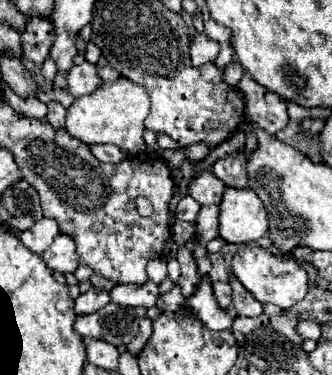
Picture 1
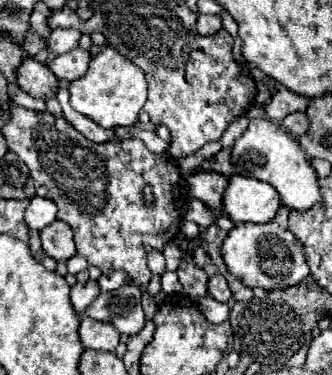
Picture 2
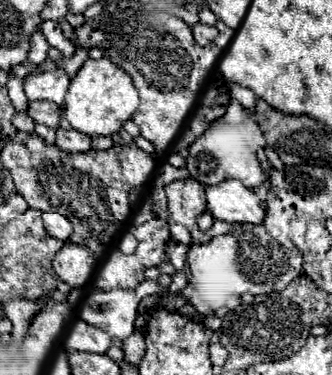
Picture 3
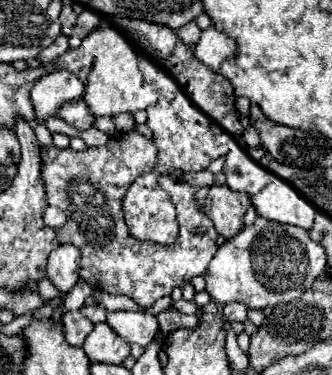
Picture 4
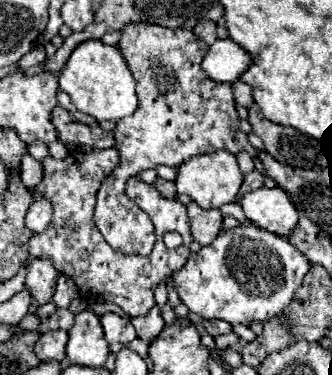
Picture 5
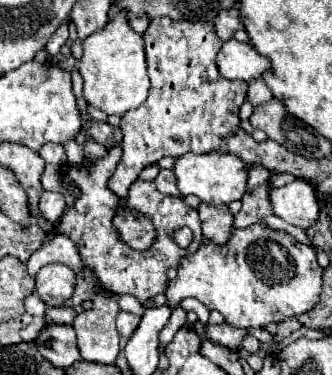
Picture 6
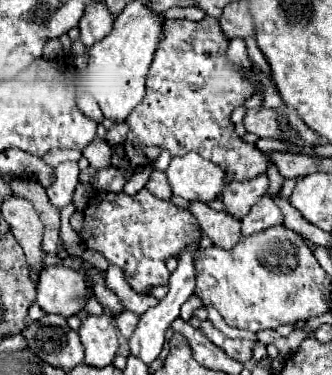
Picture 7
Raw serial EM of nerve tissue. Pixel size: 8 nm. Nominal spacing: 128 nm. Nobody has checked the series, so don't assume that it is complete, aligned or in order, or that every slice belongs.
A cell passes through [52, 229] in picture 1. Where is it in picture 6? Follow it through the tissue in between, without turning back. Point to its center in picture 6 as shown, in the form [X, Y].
[52, 206]

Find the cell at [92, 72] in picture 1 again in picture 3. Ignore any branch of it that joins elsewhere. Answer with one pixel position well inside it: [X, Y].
[54, 86]

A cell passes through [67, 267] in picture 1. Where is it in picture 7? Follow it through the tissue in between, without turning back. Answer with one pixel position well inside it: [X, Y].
[61, 290]

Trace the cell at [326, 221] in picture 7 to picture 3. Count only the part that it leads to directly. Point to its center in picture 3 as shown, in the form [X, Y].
[231, 201]

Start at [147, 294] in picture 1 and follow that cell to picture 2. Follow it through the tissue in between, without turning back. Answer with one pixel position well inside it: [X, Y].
[108, 282]

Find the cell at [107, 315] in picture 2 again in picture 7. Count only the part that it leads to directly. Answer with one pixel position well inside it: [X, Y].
[127, 321]

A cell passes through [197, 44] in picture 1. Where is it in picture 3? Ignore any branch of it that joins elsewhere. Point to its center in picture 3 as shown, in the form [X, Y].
[204, 34]

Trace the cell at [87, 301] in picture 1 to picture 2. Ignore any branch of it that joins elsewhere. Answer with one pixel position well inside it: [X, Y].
[82, 294]

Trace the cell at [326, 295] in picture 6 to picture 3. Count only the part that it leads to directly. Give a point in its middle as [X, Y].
[276, 325]

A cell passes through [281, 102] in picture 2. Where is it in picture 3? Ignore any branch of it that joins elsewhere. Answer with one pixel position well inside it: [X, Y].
[236, 115]

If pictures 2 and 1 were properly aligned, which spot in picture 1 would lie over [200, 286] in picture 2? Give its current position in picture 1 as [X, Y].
[206, 302]

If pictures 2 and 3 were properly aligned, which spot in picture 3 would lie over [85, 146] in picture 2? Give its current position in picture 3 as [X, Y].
[77, 161]

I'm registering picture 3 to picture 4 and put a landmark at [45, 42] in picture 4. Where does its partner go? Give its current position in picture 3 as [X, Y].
[29, 47]

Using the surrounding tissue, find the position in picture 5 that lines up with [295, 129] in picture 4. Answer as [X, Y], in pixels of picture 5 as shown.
[301, 132]

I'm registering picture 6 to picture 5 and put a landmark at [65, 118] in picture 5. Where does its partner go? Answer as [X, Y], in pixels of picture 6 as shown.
[74, 114]

